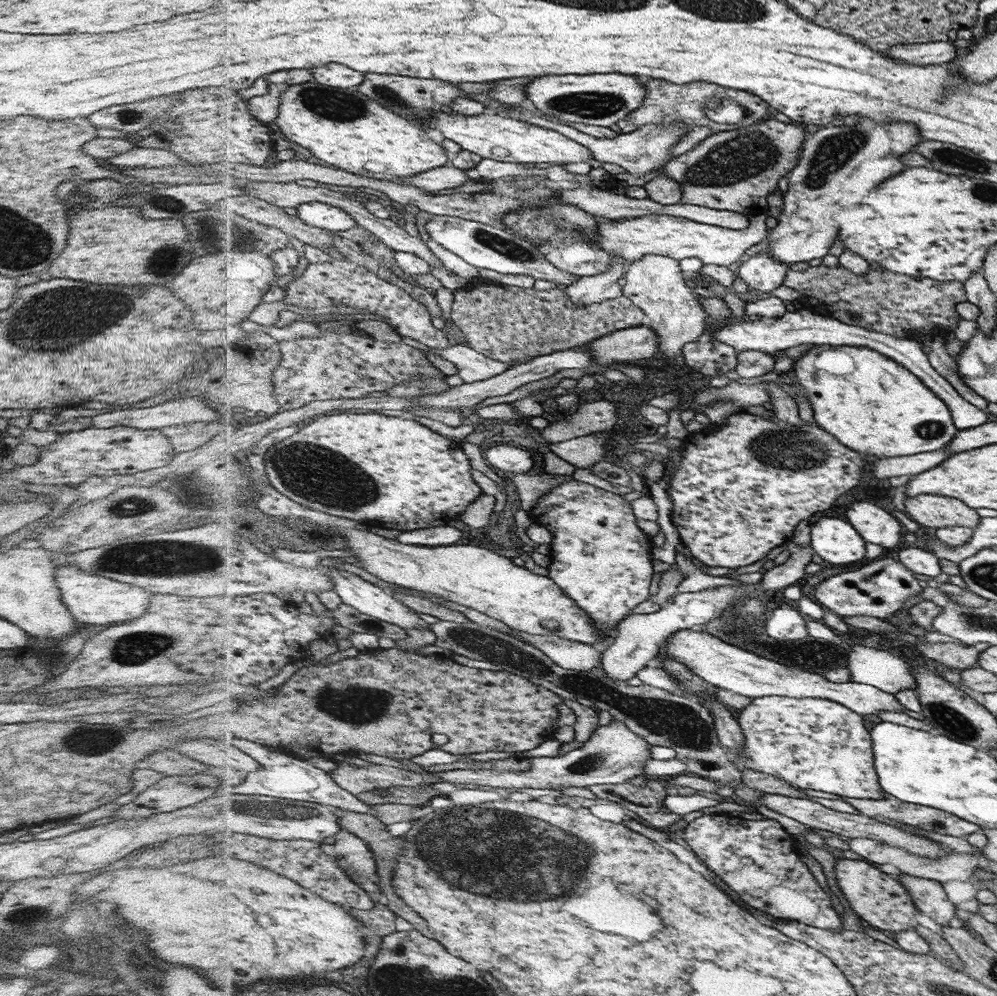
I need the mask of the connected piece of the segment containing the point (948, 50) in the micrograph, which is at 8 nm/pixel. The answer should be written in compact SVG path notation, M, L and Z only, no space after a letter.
M950 41L928 42L913 46L898 45L889 49L886 55L892 59L902 59L906 63L930 65L950 62L958 56L958 48Z

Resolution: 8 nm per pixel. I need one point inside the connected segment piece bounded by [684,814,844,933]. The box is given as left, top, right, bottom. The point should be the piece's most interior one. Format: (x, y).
(757, 859)

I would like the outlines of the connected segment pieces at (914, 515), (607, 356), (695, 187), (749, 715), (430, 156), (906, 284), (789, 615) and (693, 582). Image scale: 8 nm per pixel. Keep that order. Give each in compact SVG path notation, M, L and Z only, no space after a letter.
M918 494L906 497L906 515L918 525L927 528L967 527L975 530L981 524L981 516L976 509L962 504L957 498Z
M647 323L614 331L596 339L590 343L590 346L592 346L594 362L606 368L612 367L613 363L627 363L649 358L660 350L658 336Z
M774 118L759 121L752 126L721 128L716 134L712 133L699 142L690 152L670 159L670 162L662 166L660 173L679 183L683 192L682 201L686 204L702 205L714 210L730 210L747 217L759 215L766 212L766 198L778 189L780 178L790 174L797 166L798 153L807 138L805 125L795 121L784 123Z
M763 696L753 698L746 708L742 708L737 721L742 727L746 744L740 754L732 754L732 762L742 765L744 770L760 771L798 788L831 792L847 800L878 800L886 795L878 780L876 756L872 756L873 742L870 742L870 732L864 726L862 715L838 701L822 697Z
M316 80L306 84L287 86L283 88L282 112L276 122L292 141L309 149L317 158L335 167L366 177L398 181L398 178L412 178L422 172L446 166L450 162L443 141L436 142L420 125L386 108L386 105L382 106L382 103L356 89L326 86Z
M821 264L805 271L789 269L784 286L806 290L803 308L812 309L844 324L858 325L866 330L903 339L954 330L961 319L956 306L968 300L965 285L958 280L942 282L926 276L896 274L886 268L870 270L866 276L854 274L839 265L830 268Z
M782 603L770 611L765 628L768 637L775 642L798 641L809 635L806 617L798 612L794 604Z
M680 547L676 550L675 563L686 574L686 577L678 586L680 593L702 592L702 590L708 590L708 588L718 588L718 586L736 586L738 588L741 583L736 579L730 579L730 577L712 576L700 571L691 562L690 556Z

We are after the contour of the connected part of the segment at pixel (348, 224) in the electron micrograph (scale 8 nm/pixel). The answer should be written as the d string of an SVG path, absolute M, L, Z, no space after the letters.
M311 202L297 207L299 217L312 226L334 232L352 230L358 226L358 221L343 208L326 204L325 202Z

